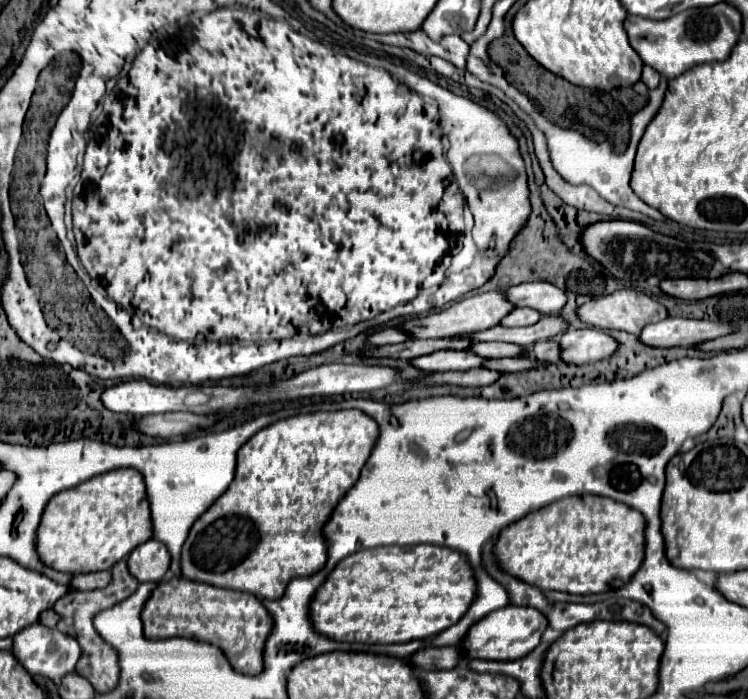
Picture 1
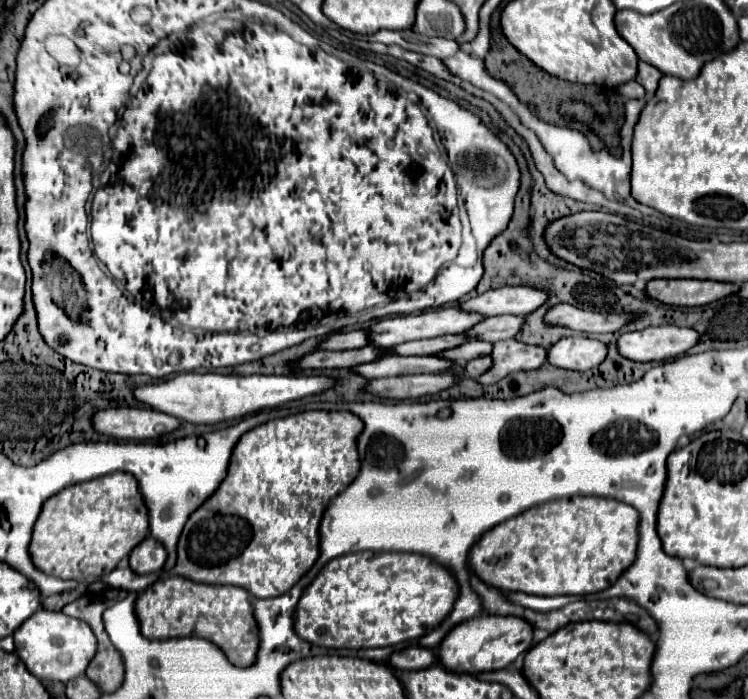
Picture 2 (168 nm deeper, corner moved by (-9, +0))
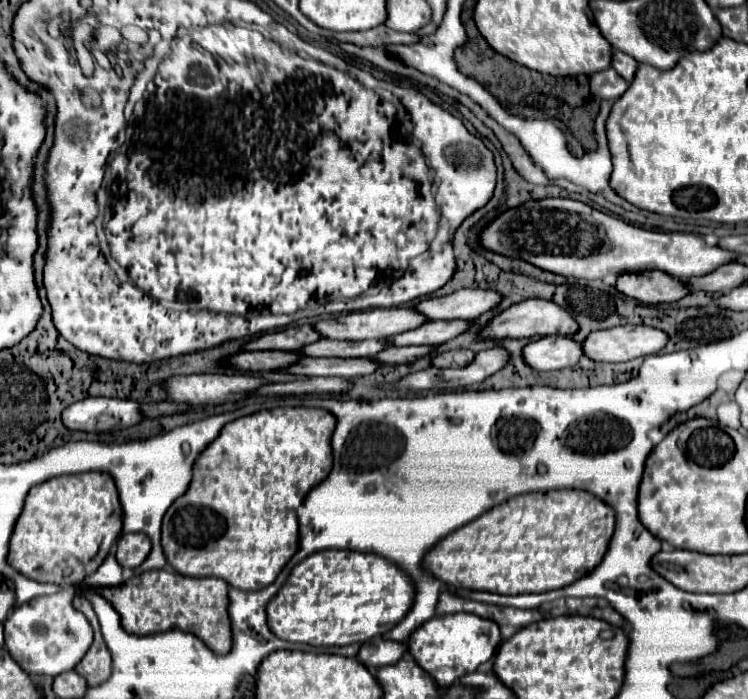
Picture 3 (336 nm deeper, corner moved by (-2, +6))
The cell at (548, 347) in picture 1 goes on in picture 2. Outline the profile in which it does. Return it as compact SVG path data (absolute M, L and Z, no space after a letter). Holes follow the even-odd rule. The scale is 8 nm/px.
M508 339L508 341L494 343L492 359L494 359L492 369L478 377L478 381L482 385L496 383L514 371L542 367L548 361L548 351L544 347L526 345L526 343L520 343L516 339Z

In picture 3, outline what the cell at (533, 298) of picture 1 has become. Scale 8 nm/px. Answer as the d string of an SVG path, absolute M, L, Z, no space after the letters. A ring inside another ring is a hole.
M461 289L445 297L423 299L415 305L429 321L437 319L473 319L497 305L497 293L483 289Z

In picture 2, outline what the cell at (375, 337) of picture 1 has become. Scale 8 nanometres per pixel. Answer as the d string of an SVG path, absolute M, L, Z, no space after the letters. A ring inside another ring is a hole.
M350 331L350 333L330 335L322 343L322 349L342 351L342 349L358 349L358 347L364 347L364 345L370 345L370 333L366 333L366 331Z

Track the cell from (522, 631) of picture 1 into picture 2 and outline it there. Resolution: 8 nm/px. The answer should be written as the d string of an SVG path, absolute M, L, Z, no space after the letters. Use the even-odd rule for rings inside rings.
M478 615L460 623L460 627L448 633L448 639L440 645L438 657L444 667L452 667L452 671L468 671L468 673L482 673L504 669L514 663L520 655L524 655L534 645L534 627L514 615L498 617L498 615Z

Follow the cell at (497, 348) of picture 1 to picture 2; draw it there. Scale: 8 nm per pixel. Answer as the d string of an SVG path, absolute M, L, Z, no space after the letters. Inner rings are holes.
M468 341L460 347L454 347L452 351L442 351L438 353L440 357L448 357L452 359L454 363L468 363L476 357L482 357L482 355L490 355L492 353L492 343L488 341Z

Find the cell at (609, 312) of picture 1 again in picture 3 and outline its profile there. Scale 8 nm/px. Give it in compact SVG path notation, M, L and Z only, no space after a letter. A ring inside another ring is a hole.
M525 299L521 303L515 303L515 305L507 307L499 315L495 315L479 331L479 339L505 339L505 337L521 339L521 337L535 337L535 335L539 335L539 337L545 337L545 335L573 335L575 331L577 331L577 323L573 321L573 317L569 313L565 313L565 309L561 309L553 301Z

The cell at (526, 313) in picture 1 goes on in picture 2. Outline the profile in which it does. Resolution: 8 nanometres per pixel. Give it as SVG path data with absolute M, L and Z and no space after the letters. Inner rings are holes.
M498 315L498 317L486 317L484 323L478 323L472 331L466 331L466 335L480 339L480 341L488 341L488 343L496 343L496 341L504 341L504 339L512 339L516 337L516 333L522 329L524 325L524 317L520 315Z

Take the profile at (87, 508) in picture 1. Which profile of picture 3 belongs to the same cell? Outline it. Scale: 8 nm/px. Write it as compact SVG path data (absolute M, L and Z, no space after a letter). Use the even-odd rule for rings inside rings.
M99 471L61 475L27 493L9 541L7 563L39 583L75 585L97 571L119 535L121 503L111 475Z

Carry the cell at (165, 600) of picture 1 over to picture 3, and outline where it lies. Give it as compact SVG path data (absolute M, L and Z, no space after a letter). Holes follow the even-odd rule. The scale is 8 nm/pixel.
M145 571L133 575L117 587L107 591L109 603L121 617L121 625L127 633L149 635L171 629L181 629L199 637L213 653L225 655L231 649L231 623L227 615L227 591L225 581L217 577L185 577L175 571Z

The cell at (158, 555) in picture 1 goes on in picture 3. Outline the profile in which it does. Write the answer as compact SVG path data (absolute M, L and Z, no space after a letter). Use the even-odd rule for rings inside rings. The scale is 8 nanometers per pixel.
M125 533L117 541L115 557L121 567L135 569L145 561L149 551L151 551L149 537L145 537L143 533Z

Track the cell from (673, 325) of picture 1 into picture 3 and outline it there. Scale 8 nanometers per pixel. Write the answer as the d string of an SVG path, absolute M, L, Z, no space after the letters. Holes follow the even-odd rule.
M623 325L593 331L581 343L583 355L591 361L621 363L645 355L655 355L665 347L665 333L643 325Z

